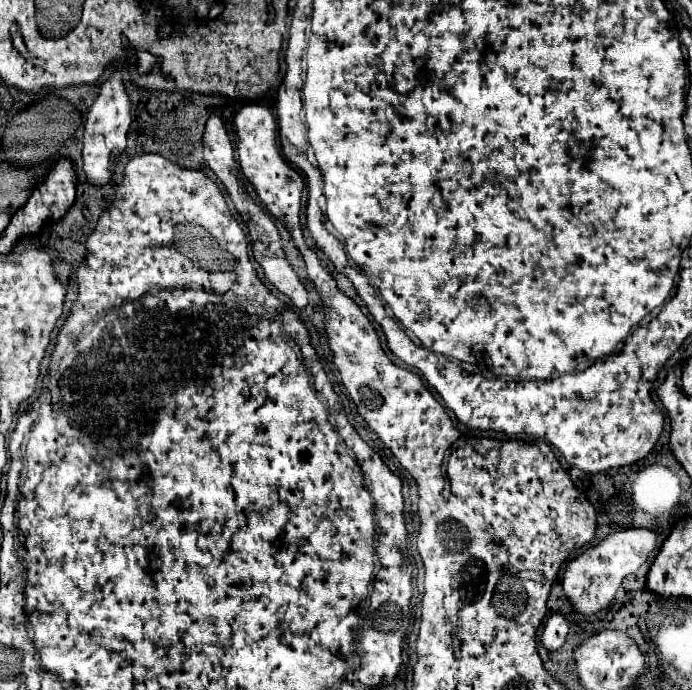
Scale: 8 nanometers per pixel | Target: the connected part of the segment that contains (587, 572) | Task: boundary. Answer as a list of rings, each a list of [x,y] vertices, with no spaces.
[[[627,528],[621,532],[609,534],[599,544],[587,548],[577,558],[573,558],[563,574],[561,586],[563,594],[569,600],[573,612],[581,616],[593,616],[601,610],[605,610],[611,600],[615,598],[615,592],[619,590],[621,582],[637,572],[637,568],[643,564],[650,552],[656,548],[657,533],[645,530],[645,528]]]

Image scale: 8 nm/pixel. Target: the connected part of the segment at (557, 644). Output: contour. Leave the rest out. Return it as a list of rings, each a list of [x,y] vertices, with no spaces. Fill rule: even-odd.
[[[551,616],[545,622],[541,640],[547,650],[559,650],[567,640],[567,620],[563,616]]]

